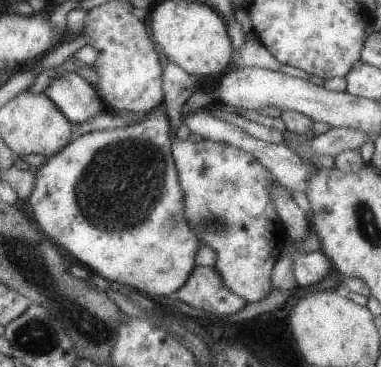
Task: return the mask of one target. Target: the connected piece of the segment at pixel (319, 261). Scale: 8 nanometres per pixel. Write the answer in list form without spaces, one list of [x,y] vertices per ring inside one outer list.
[[[308,251],[308,254],[297,254],[292,262],[294,280],[300,286],[310,286],[323,280],[332,269],[330,260],[322,251]]]

